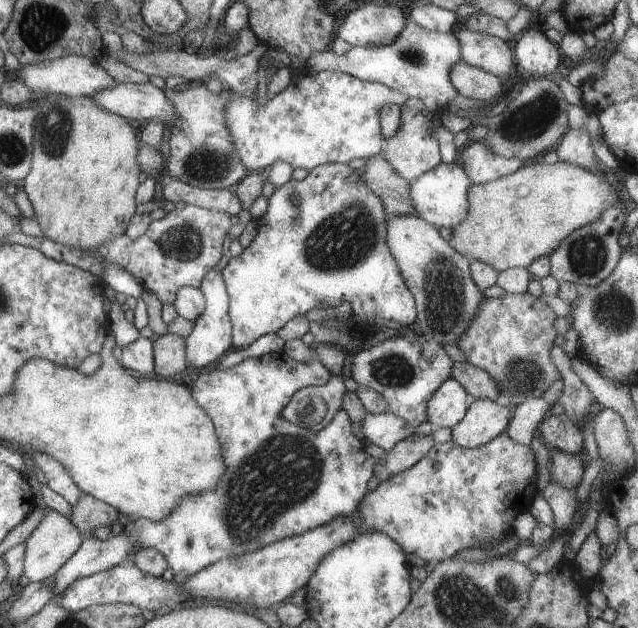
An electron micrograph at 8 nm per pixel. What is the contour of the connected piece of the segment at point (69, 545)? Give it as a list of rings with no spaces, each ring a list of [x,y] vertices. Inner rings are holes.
[[[44,507],[44,517],[33,527],[25,542],[24,574],[31,582],[45,582],[53,577],[60,567],[76,553],[84,543],[84,535],[72,520],[49,507]]]

